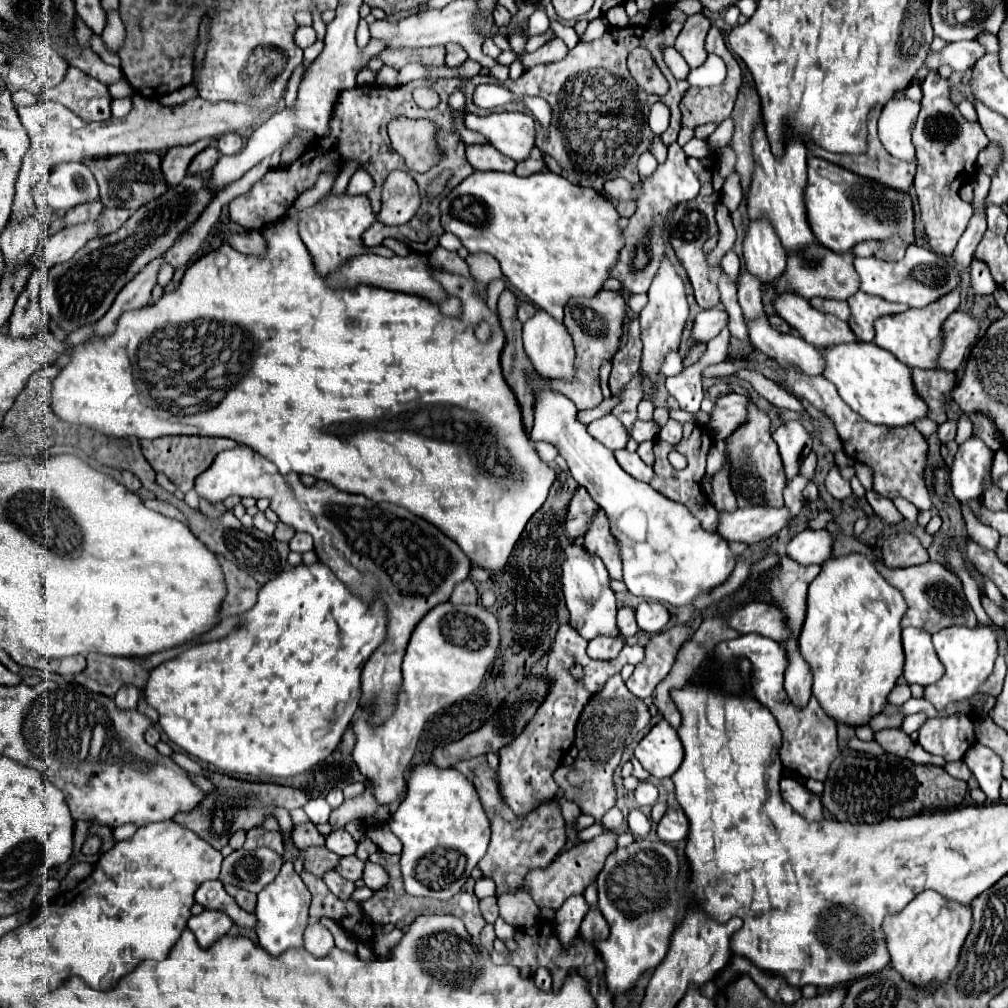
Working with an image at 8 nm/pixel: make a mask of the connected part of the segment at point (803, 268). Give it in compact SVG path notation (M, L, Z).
M808 246L802 252L788 252L788 266L782 278L778 278L774 284L774 288L780 290L792 290L800 296L804 296L806 300L812 298L828 298L828 300L848 300L852 294L856 294L860 290L860 278L854 270L852 264L852 256L850 252L844 254L836 254L824 246Z

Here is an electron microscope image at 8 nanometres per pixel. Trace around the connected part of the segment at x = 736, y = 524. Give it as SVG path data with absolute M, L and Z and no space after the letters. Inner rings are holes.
M752 506L746 510L736 510L734 514L720 514L718 534L722 538L756 544L760 540L774 538L780 530L792 524L790 510L782 508L766 508L766 506Z

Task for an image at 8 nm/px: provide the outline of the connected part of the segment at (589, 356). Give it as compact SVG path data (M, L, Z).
M602 290L594 298L572 298L566 304L566 326L570 336L574 338L574 348L576 348L574 380L550 380L550 378L546 380L550 382L548 386L552 390L570 398L578 410L596 408L602 402L602 392L598 384L600 366L604 362L610 362L618 352L624 318L626 318L626 300L620 292L612 292L612 290Z

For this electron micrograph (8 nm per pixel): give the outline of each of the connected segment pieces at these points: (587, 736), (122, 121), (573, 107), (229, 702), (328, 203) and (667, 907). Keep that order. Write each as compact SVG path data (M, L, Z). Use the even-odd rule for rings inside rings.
M620 674L612 676L604 690L596 694L590 704L584 708L578 726L576 726L576 748L578 756L570 768L564 768L564 776L556 776L554 780L562 790L562 796L570 802L576 802L584 814L602 820L602 816L616 804L616 788L614 788L614 768L620 764L624 748L636 738L640 730L644 730L650 722L648 706L630 694Z
M140 94L132 96L132 110L126 118L110 118L106 122L84 122L72 110L56 102L36 102L32 106L18 108L22 126L30 136L30 148L24 156L18 182L12 216L22 220L30 214L38 214L38 204L32 196L34 186L46 182L50 172L64 162L86 162L100 160L114 154L136 154L136 152L160 152L174 148L176 142L196 142L200 138L218 138L229 132L250 132L260 118L260 110L246 104L212 104L204 98L190 98L182 104L162 106Z
M658 6L658 8L654 8L654 10L652 10L652 12L654 12L654 14L652 14L652 18L650 18L650 24L648 24L648 26L646 26L646 28L628 28L628 26L626 26L626 28L608 28L608 30L606 30L606 32L604 32L604 36L602 36L602 38L600 38L600 40L596 40L596 42L590 42L590 44L584 44L584 42L578 42L578 46L576 46L576 48L574 48L574 50L570 50L570 54L568 54L568 56L566 56L566 58L564 58L564 60L562 60L562 62L552 62L552 64L536 64L536 66L532 66L532 68L530 68L530 70L526 70L526 72L524 72L524 74L522 74L522 76L520 76L520 78L518 78L518 80L516 80L516 82L514 82L514 80L506 80L506 82L504 82L504 86L506 86L506 88L508 88L508 90L510 90L510 92L512 92L512 94L516 94L516 96L544 96L544 98L546 98L546 100L548 100L548 102L550 102L550 104L552 104L552 106L554 106L554 120L552 120L552 124L550 124L550 126L548 126L548 128L542 128L542 126L540 126L540 124L536 124L536 126L538 126L538 128L536 128L536 132L538 132L538 148L540 148L540 150L542 150L542 154L544 154L544 160L546 160L546 166L548 166L548 170L550 170L550 172L554 172L554 174L560 174L560 176L564 176L564 178L568 178L568 180L570 180L570 182L574 182L574 184L578 184L578 186L588 186L588 188L594 188L594 190L598 190L598 192L602 192L602 188L604 188L604 182L606 182L606 180L612 180L612 178L618 178L618 176L622 176L622 178L626 178L626 180L628 180L628 182L630 182L630 184L632 184L632 186L640 186L640 176L638 176L638 168L636 168L636 164L638 164L638 158L640 158L640 154L644 154L644 152L648 152L648 150L650 150L650 148L652 148L652 140L654 140L654 132L652 132L652 130L650 130L650 126L648 126L648 112L650 112L650 106L652 106L652 104L654 104L654 102L662 102L662 104L666 104L666 106L668 106L668 108L670 108L670 114L672 114L672 120L670 120L670 128L668 128L668 130L666 130L666 132L664 132L664 134L662 134L662 136L660 136L660 140L662 140L662 144L664 144L664 146L670 146L670 144L672 144L672 142L676 142L676 138L678 138L678 132L680 132L680 110L678 110L678 102L680 102L680 100L682 100L682 96L684 96L684 92L686 92L686 90L688 90L688 82L684 82L684 80L676 80L676 78L674 78L674 76L672 76L672 72L670 72L670 70L668 70L668 66L665 64L663 57L662 57L662 50L664 50L664 48L668 48L668 46L672 46L672 44L674 44L674 40L676 40L676 36L678 36L678 34L680 34L680 30L682 30L682 26L684 26L684 22L686 22L686 18L688 18L688 16L686 16L686 14L684 14L684 12L682 12L682 10L678 10L678 8L674 8L674 6L666 6L666 8L662 8L662 6ZM638 44L642 44L642 46L646 46L646 48L648 48L648 50L650 50L650 52L652 52L652 56L654 56L654 61L655 63L660 66L660 70L662 70L662 74L664 74L664 76L666 76L666 78L668 78L668 83L670 84L670 92L668 92L668 94L666 94L666 96L652 96L652 94L646 94L646 92L644 92L644 90L642 90L642 88L640 88L640 86L638 86L638 84L636 84L636 80L632 80L632 78L622 78L622 82L618 82L618 88L616 88L616 82L608 82L608 80L610 80L610 78L604 78L604 76L610 76L610 72L616 72L616 76L626 76L626 74L624 74L624 72L620 72L620 68L618 68L618 66L626 66L626 56L628 56L628 52L630 52L630 50L634 50L634 46L638 46ZM598 70L604 70L604 72L602 72L602 78L596 78L596 76L594 76L594 74L596 74L596 72L598 72Z
M316 562L314 566L300 564L296 568L290 568L282 574L278 574L278 578L266 582L258 592L258 602L246 614L240 616L240 624L226 638L206 642L200 646L190 646L188 650L180 652L174 660L166 660L160 666L156 666L150 672L142 694L144 694L146 704L158 712L158 716L160 716L158 726L166 732L166 736L176 746L180 746L184 752L188 752L190 756L200 758L200 762L208 762L224 774L278 776L278 778L296 776L296 774L306 772L314 764L322 762L324 758L328 758L340 744L342 734L348 730L356 710L360 708L362 690L360 690L358 668L362 668L364 662L370 658L370 654L378 648L378 644L382 644L384 636L386 636L386 608L384 608L382 600L376 598L368 606L360 598L352 596L350 590L344 590L344 584L334 576L334 572L326 564L322 564L322 562Z
M330 196L324 198L324 202L316 204L314 208L306 208L302 212L298 212L296 216L300 216L300 238L306 244L312 260L314 260L314 268L318 274L326 276L330 274L330 270L334 270L334 266L338 266L338 262L344 262L346 258L354 256L354 254L378 254L378 256L386 256L392 258L396 256L390 248L386 246L366 246L362 242L362 234L364 230L374 222L374 214L370 208L370 202L366 196Z
M636 840L626 848L616 848L606 858L596 886L610 936L596 940L596 948L606 962L606 984L612 996L626 992L642 972L656 968L664 960L680 902L676 880L678 856L674 848L660 840Z

